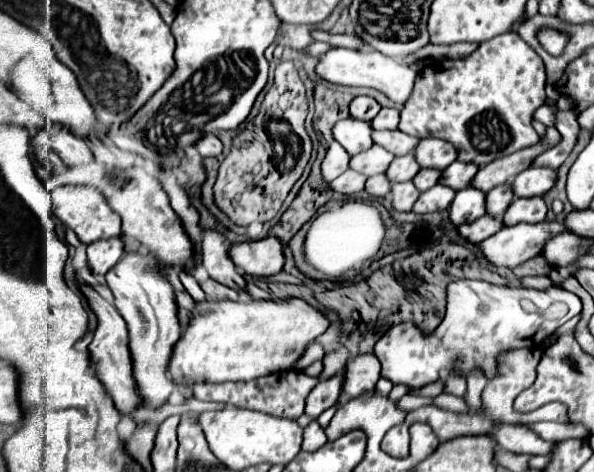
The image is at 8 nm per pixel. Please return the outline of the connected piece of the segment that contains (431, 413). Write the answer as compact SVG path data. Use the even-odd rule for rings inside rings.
M541 349L537 351L509 351L509 355L501 355L501 375L497 375L497 379L491 379L487 383L487 387L481 393L481 403L483 403L483 411L473 411L473 413L453 413L453 411L443 411L443 409L435 409L435 407L421 407L409 413L407 421L415 423L429 423L433 427L433 431L437 433L437 437L441 441L453 439L453 437L461 437L461 435L493 435L495 429L503 423L509 425L529 425L529 423L539 423L539 421L559 421L559 423L569 423L569 415L567 415L567 407L559 401L547 403L531 413L519 413L513 409L513 401L515 397L533 385L535 381L535 367L541 359Z

